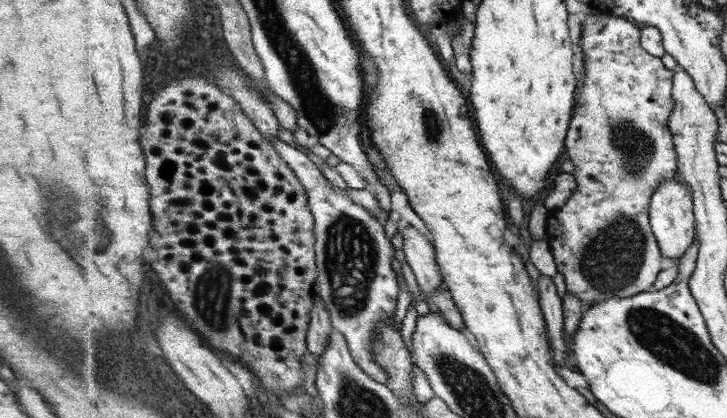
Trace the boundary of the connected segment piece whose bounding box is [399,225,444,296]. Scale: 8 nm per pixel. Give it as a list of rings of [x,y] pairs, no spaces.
[[[411,225],[399,229],[403,238],[404,259],[412,268],[412,272],[424,292],[431,295],[438,287],[444,286],[443,278],[435,259],[433,244]]]

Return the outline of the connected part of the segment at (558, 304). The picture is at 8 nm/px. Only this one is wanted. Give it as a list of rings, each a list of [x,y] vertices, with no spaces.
[[[539,274],[537,290],[540,306],[547,321],[547,333],[551,342],[552,358],[557,366],[565,366],[566,342],[564,341],[563,328],[564,311],[563,300],[558,294],[557,286],[552,277]]]

